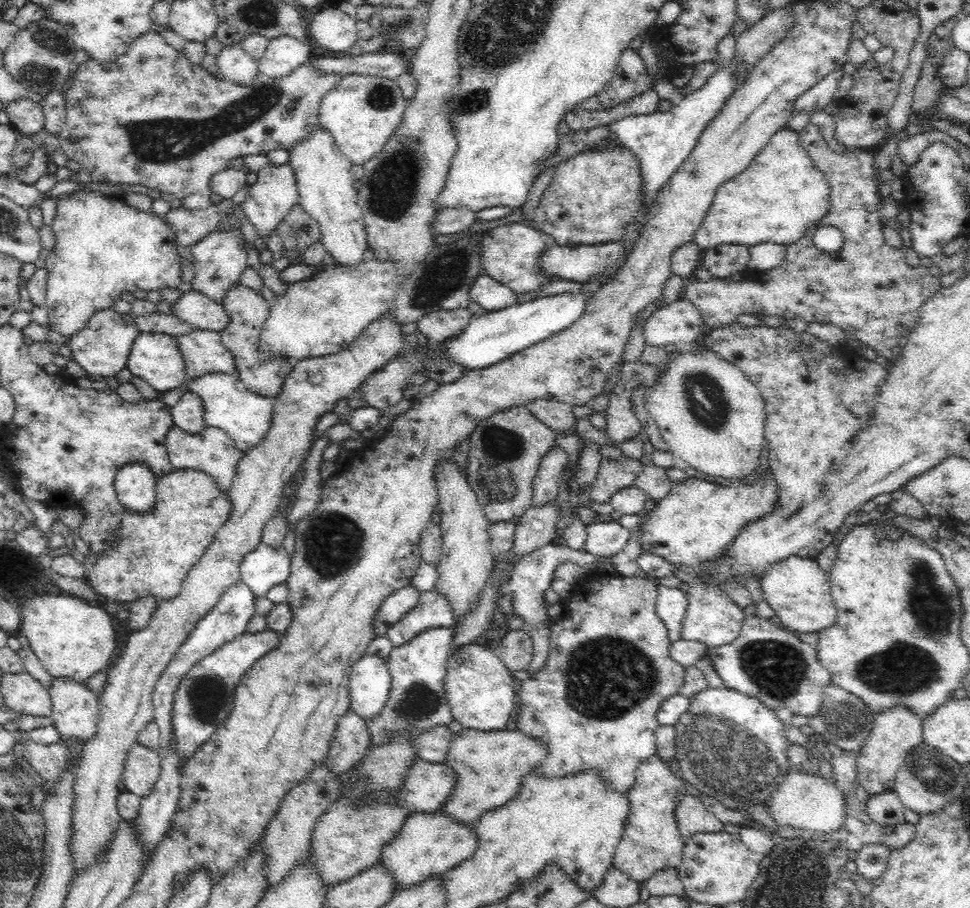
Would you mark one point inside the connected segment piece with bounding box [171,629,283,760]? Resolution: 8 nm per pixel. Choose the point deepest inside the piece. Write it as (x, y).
(204, 698)

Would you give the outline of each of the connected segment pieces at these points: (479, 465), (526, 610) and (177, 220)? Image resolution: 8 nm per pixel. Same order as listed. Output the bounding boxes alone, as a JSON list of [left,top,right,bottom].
[[467,406,556,523],[507,544,606,628],[162,199,236,246]]

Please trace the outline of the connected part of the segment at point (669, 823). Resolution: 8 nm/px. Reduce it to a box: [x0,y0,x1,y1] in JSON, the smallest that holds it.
[613,755,685,883]

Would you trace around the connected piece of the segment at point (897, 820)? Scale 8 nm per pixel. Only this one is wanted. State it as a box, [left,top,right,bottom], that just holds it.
[866,790,905,826]

